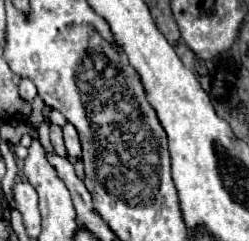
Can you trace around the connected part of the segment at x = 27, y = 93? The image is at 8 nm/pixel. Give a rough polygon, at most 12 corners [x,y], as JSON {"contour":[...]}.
{"contour":[[21,79],[19,93],[31,101],[37,95],[37,87],[31,79]]}

